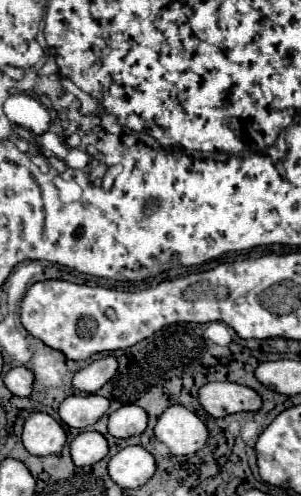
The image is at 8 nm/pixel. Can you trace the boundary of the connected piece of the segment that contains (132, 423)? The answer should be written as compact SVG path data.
M127 404L109 414L107 432L115 438L129 438L135 434L141 434L147 426L147 412L139 406Z

